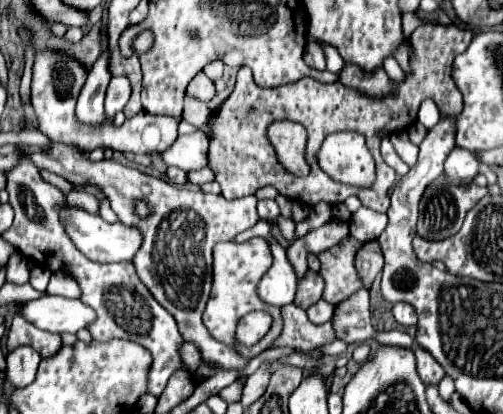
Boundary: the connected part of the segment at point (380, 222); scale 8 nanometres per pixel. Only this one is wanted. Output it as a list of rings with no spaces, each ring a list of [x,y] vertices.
[[[361,206],[349,220],[349,236],[359,242],[377,240],[387,226],[387,214],[379,214],[371,208]]]

